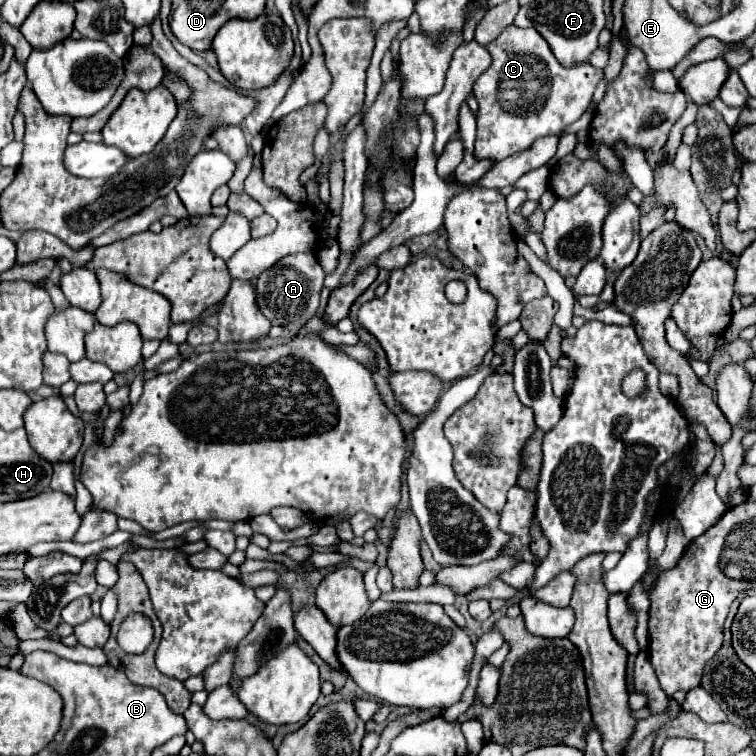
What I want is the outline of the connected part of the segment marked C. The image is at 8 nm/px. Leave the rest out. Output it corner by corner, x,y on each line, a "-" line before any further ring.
508,26
488,46
492,66
476,80
474,96
478,100
476,158
504,160
516,150
528,150
540,136
562,136
592,102
592,94
604,72
584,62
572,68
562,66
552,54
548,42
534,28

